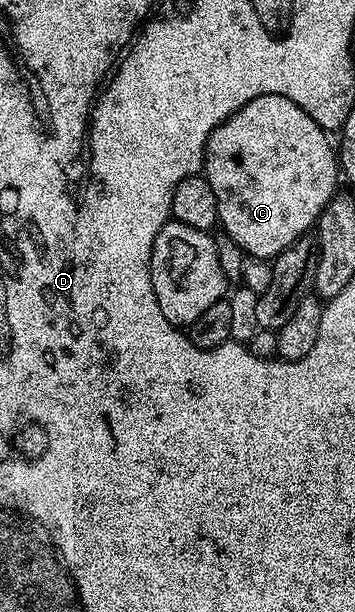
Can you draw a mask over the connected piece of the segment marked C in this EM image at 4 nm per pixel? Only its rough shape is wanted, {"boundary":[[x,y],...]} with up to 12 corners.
{"boundary":[[254,98],[212,131],[219,227],[271,261],[338,192],[302,106]]}

